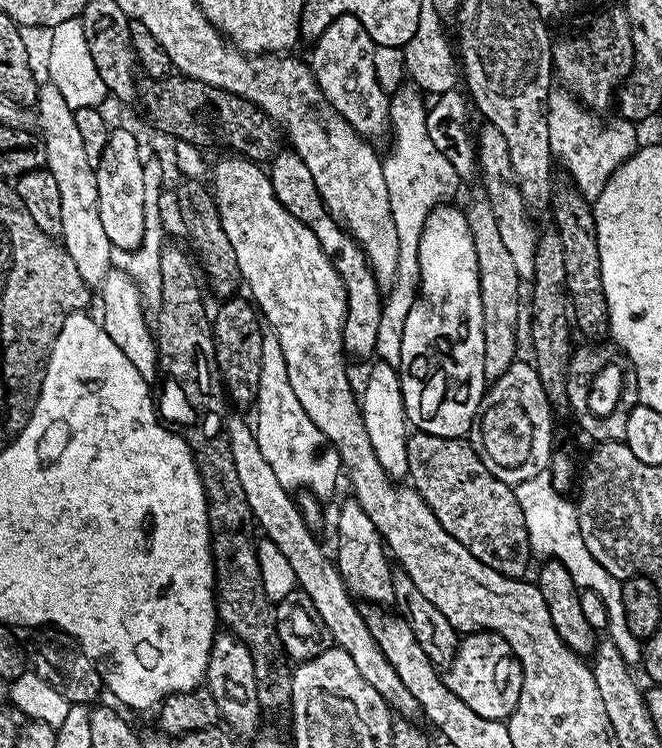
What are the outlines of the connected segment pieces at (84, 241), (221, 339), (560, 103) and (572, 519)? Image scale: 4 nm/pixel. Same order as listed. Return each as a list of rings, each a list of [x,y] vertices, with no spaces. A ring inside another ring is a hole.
[[[50,82],[39,85],[34,111],[40,115],[39,133],[42,135],[47,169],[54,174],[58,182],[58,195],[62,198],[62,247],[74,258],[74,266],[89,286],[100,286],[109,269],[113,267],[114,249],[110,238],[106,238],[106,229],[102,227],[102,218],[98,210],[98,182],[96,170],[86,158],[78,126],[74,126],[74,111],[66,106],[66,98],[58,92],[58,86]]]
[[[240,294],[227,297],[221,303],[224,305],[211,317],[212,354],[227,399],[240,408],[251,409],[256,402],[258,378],[262,374],[262,338],[266,328],[253,301],[242,297]]]
[[[564,90],[549,92],[546,115],[555,163],[559,167],[561,164],[568,171],[567,179],[581,192],[585,200],[595,202],[613,172],[621,168],[636,152],[637,125],[630,120],[620,120],[612,125],[599,124],[589,109]]]
[[[542,471],[534,478],[524,480],[515,485],[514,491],[518,498],[518,506],[522,506],[522,514],[528,531],[528,546],[533,553],[541,552],[541,557],[560,561],[570,574],[577,588],[598,594],[606,607],[607,637],[614,642],[614,646],[621,654],[622,660],[629,668],[639,665],[642,660],[642,642],[630,633],[626,624],[626,614],[622,605],[622,582],[605,564],[600,564],[586,550],[586,542],[580,533],[580,512],[577,505],[567,499],[567,495],[556,491],[552,484],[552,477],[547,471]]]

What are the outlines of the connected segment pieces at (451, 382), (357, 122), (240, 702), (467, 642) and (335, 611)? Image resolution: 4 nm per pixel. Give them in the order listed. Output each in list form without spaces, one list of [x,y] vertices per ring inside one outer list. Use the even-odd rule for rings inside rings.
[[[452,206],[432,209],[426,218],[418,242],[420,291],[414,306],[406,314],[404,329],[398,337],[398,371],[402,386],[402,402],[409,425],[417,432],[435,436],[467,437],[468,427],[477,423],[484,403],[484,335],[482,334],[482,296],[477,280],[477,258],[473,238],[469,234],[468,218],[463,211]]]
[[[340,16],[314,42],[310,67],[316,81],[326,94],[330,106],[346,120],[358,135],[380,136],[390,128],[389,93],[382,90],[374,74],[374,45],[370,34],[357,16]]]
[[[217,631],[210,646],[206,687],[218,704],[221,721],[225,725],[233,724],[244,732],[250,731],[262,715],[260,684],[258,679],[256,680],[256,668],[258,668],[258,661],[252,657],[252,651],[244,642],[230,631]]]
[[[470,632],[467,633],[456,645],[456,655],[452,657],[450,667],[443,673],[442,679],[445,686],[474,714],[482,714],[482,718],[507,721],[517,706],[519,681],[502,680],[502,659],[508,658],[510,649],[508,643],[497,632]]]
[[[229,415],[224,422],[224,434],[228,438],[230,454],[234,454],[234,467],[238,469],[238,479],[242,481],[242,490],[246,490],[246,502],[250,502],[252,519],[265,532],[267,539],[276,544],[283,556],[283,563],[296,575],[299,591],[310,594],[314,602],[314,610],[322,618],[326,626],[331,643],[335,647],[346,650],[350,658],[354,658],[354,666],[358,666],[358,671],[362,673],[362,678],[382,694],[382,698],[387,702],[393,713],[404,718],[416,718],[421,715],[418,702],[410,690],[402,683],[402,678],[398,678],[394,666],[386,662],[386,654],[367,629],[361,611],[354,601],[352,594],[345,586],[344,580],[340,577],[340,572],[336,569],[333,557],[324,553],[324,548],[312,537],[313,529],[304,521],[304,516],[300,512],[299,503],[291,496],[289,489],[286,489],[278,482],[278,476],[274,470],[270,470],[270,462],[266,462],[266,457],[262,455],[262,450],[258,450],[256,433],[253,425],[248,424],[240,416]]]

